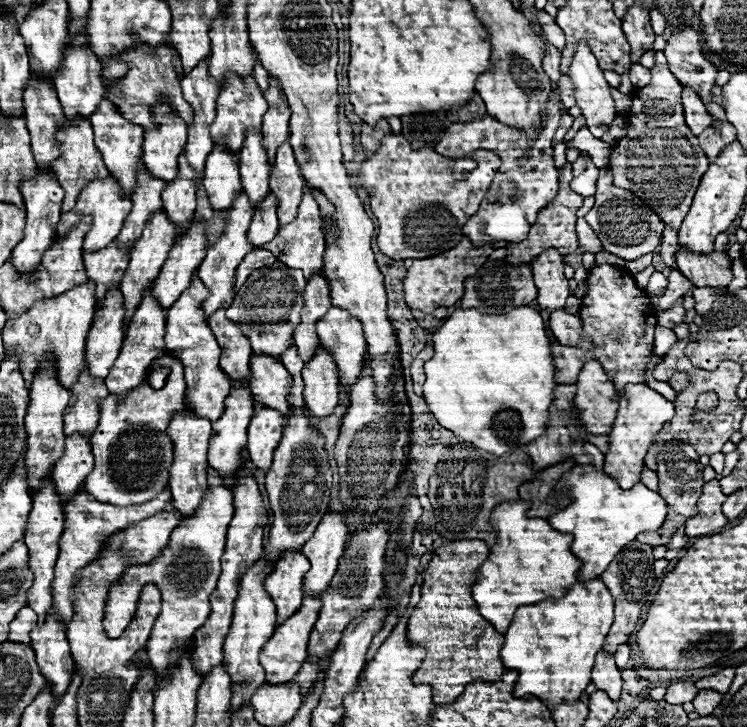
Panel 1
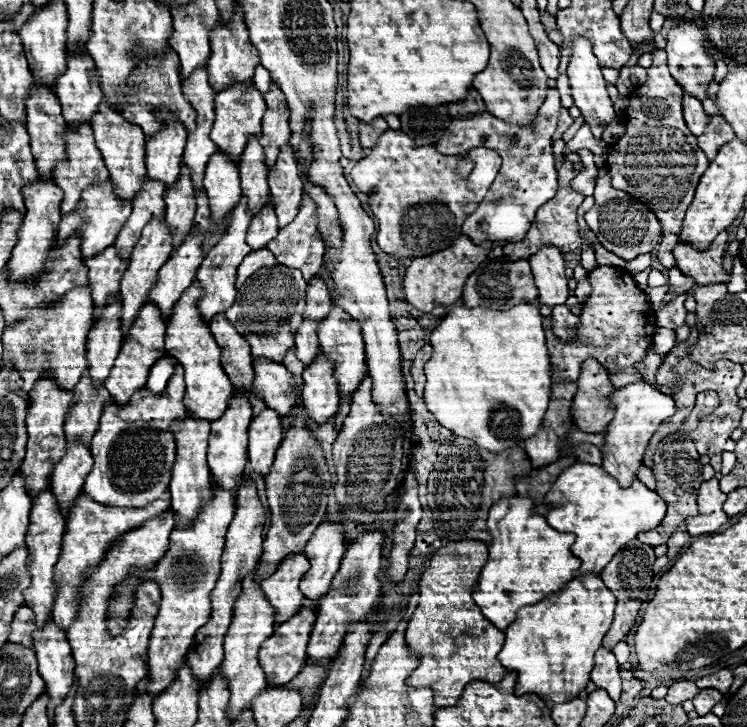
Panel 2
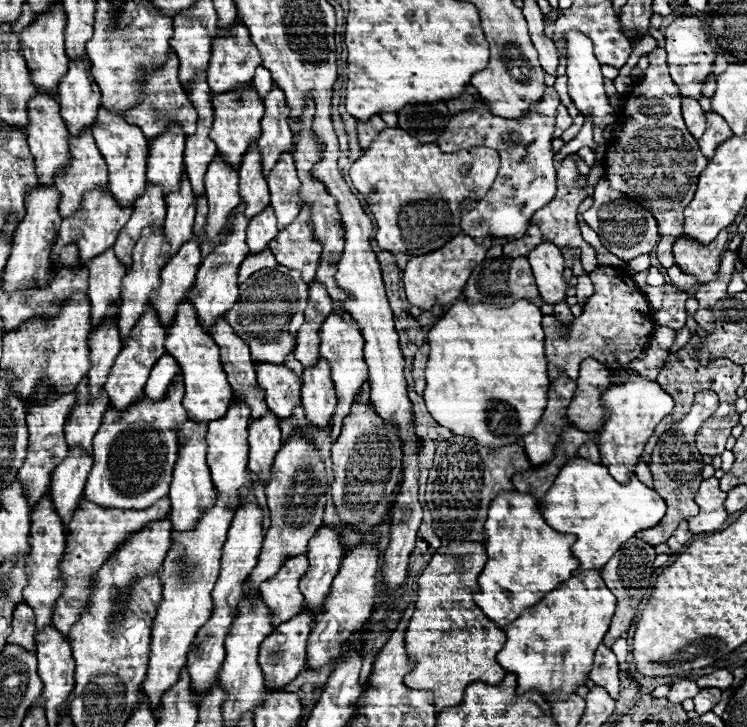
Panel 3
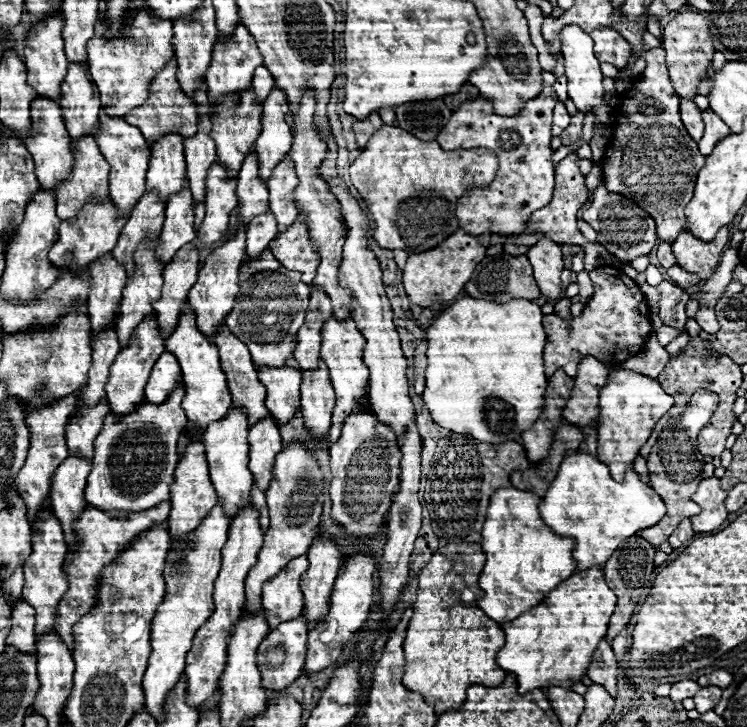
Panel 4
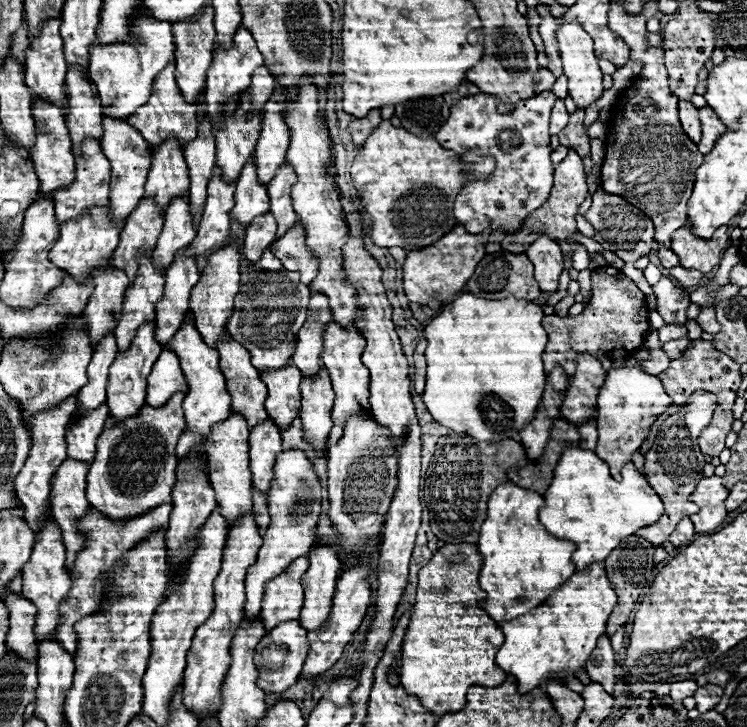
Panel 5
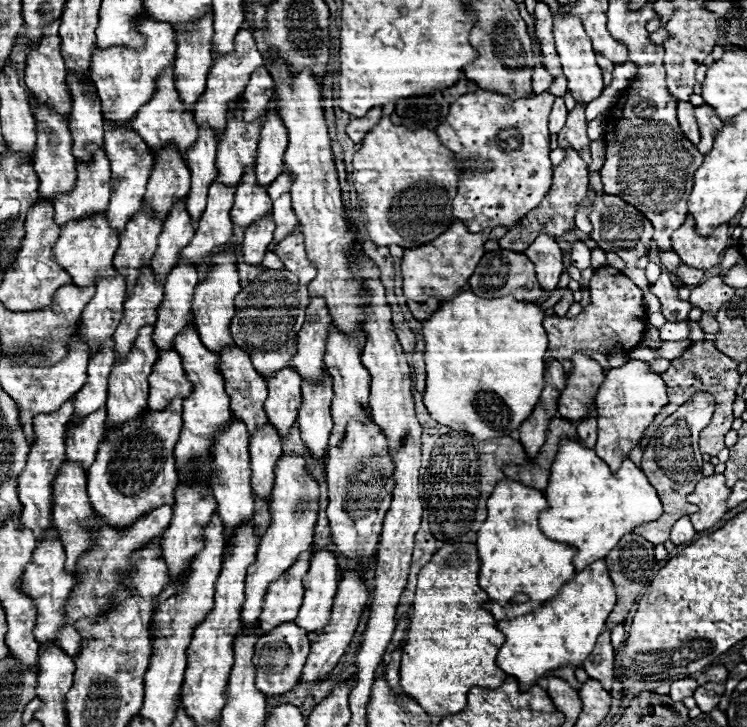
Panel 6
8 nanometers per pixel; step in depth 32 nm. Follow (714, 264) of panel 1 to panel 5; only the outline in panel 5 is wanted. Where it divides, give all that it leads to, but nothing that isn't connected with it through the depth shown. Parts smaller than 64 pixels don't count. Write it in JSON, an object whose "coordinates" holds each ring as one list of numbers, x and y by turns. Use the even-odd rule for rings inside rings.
{"coordinates":[[686,222,680,230,672,236,672,250,678,254,680,264,690,270,700,270,702,274,708,274,718,266,720,252,728,248,728,226,722,226,714,232,712,238,704,240,692,232,692,224]]}

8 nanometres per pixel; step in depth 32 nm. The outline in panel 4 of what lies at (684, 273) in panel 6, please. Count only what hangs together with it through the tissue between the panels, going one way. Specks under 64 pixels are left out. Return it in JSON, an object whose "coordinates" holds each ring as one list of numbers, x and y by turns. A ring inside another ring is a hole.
{"coordinates":[[679,265,672,266,667,270,667,274,670,280,682,289,687,289,700,282,700,279,696,273,689,273,682,269]]}

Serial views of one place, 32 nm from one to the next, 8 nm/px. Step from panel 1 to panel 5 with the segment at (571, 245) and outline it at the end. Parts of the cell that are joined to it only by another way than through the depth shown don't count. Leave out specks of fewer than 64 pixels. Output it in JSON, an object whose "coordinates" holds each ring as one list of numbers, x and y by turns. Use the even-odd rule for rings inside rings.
{"coordinates":[[568,150,568,156,554,170,554,186,552,186,552,192,550,192,548,200,540,208,536,208,534,212,528,214,528,218,524,220,524,224,522,224,520,230,506,234,506,238,500,242,500,246,504,250,508,250,508,252,526,252,528,250,528,244,532,244,542,234,552,236,554,240,566,240,566,238,574,236,576,242,582,242,589,253,588,269,595,269,593,265,594,254,600,252,608,265,613,265,614,268,621,270,625,263,616,254,604,250,598,242,584,237,577,230,576,220,574,218,576,218,578,206,586,200,586,196,588,196,588,186,586,186,586,172,584,172,582,158,574,150]]}

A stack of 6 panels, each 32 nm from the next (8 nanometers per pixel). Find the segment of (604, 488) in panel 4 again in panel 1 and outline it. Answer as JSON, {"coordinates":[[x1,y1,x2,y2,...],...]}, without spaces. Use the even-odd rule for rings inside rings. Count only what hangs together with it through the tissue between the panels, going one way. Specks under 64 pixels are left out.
{"coordinates":[[574,466,566,472,552,490,552,498,566,494,570,504,554,512,548,522,554,530,564,534,574,534,572,552,582,560,583,566,578,572,580,580,600,576,604,568,616,558,620,548,630,544,638,534,652,532,662,526,666,518,666,502,644,484,634,484,630,490,622,490,616,480,608,478,602,470,594,466]]}

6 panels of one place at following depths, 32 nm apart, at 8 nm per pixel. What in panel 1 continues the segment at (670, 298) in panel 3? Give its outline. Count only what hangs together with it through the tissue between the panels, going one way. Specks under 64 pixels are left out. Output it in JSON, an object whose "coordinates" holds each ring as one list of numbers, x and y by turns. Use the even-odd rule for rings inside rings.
{"coordinates":[[678,298,678,300,674,302,674,308,668,308,668,310,660,310,660,312,658,312,658,324,660,324,660,326,674,328,676,324,682,324,682,322,684,322,686,310,682,308,682,300,684,300,684,298]]}

